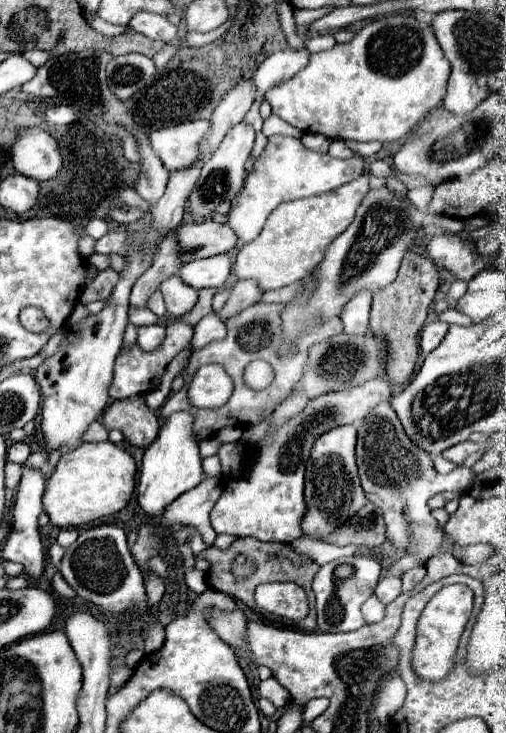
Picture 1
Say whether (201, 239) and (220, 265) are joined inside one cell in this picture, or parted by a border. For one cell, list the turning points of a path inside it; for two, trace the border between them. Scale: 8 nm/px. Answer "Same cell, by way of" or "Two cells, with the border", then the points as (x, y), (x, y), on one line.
Two cells, with the border (182, 265), (187, 265), (187, 262), (192, 262), (198, 259), (210, 258), (211, 256), (216, 256), (217, 254), (231, 254)

